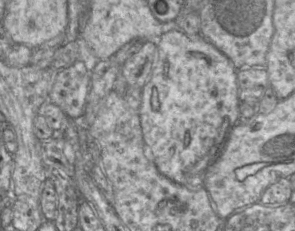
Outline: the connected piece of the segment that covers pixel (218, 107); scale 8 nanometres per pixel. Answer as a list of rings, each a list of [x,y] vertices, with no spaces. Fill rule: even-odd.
[[[175,23],[164,25],[168,26],[166,27],[166,31],[156,41],[157,56],[153,71],[148,82],[142,88],[142,103],[138,114],[140,117],[144,143],[146,144],[146,150],[149,152],[149,156],[162,175],[175,183],[186,186],[189,189],[198,189],[204,187],[203,183],[208,168],[221,155],[232,128],[239,122],[240,100],[238,98],[237,69],[234,67],[230,59],[219,51],[212,43],[206,40],[202,34],[187,35],[184,31],[177,28]]]

